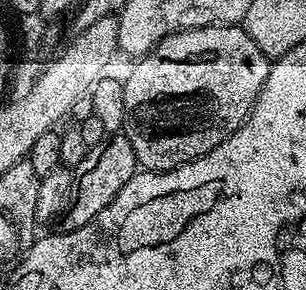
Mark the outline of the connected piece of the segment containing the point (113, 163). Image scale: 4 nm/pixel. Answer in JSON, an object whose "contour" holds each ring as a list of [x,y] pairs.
{"contour":[[[125,134],[108,135],[97,146],[88,148],[84,160],[73,172],[71,201],[61,217],[62,231],[76,232],[81,226],[97,218],[97,214],[101,214],[101,210],[105,210],[105,206],[109,206],[109,202],[117,198],[121,186],[125,186],[125,182],[129,182],[136,171],[133,146],[129,146],[129,138]]]}

